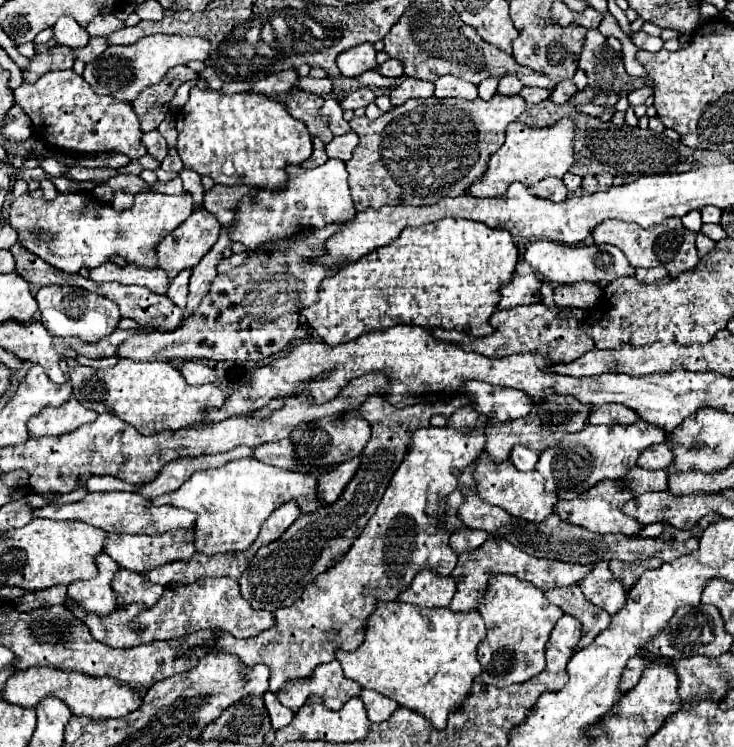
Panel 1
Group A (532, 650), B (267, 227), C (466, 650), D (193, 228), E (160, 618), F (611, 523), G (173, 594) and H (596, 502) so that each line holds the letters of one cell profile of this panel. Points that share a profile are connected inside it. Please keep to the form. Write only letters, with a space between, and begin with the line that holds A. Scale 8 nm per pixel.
A
B
C
D
E G
F H

